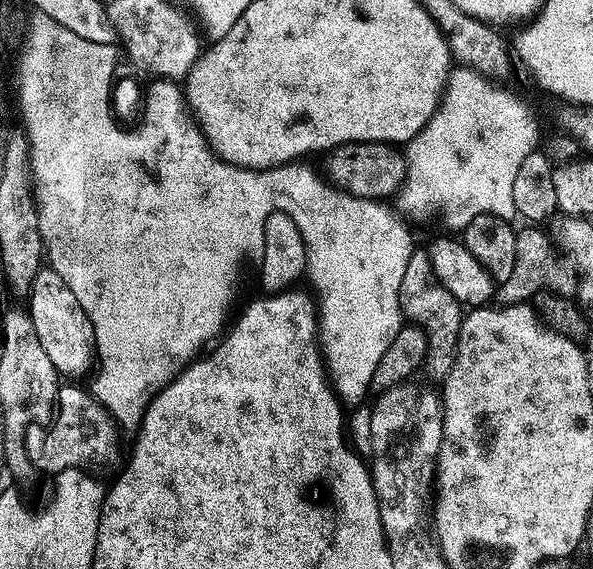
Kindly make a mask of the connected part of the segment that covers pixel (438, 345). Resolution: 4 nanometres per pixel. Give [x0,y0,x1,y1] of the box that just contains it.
[399,251,463,383]

